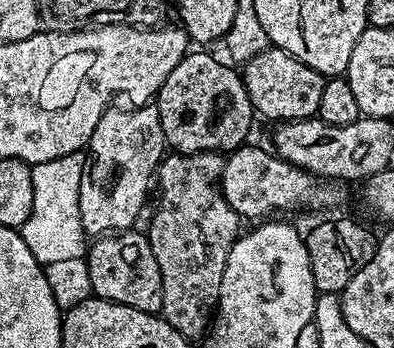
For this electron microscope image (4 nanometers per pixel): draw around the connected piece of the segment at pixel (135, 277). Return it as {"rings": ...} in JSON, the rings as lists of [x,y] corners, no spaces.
{"rings":[[[131,229],[95,238],[89,244],[84,258],[91,278],[91,289],[97,298],[107,299],[120,305],[128,305],[132,309],[140,309],[144,313],[152,313],[153,315],[161,312],[162,278],[160,277],[160,265],[156,265],[156,256],[152,253],[152,245],[143,232],[141,235],[138,229]]]}

